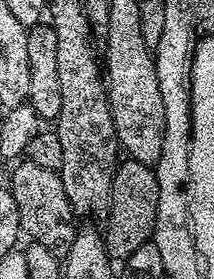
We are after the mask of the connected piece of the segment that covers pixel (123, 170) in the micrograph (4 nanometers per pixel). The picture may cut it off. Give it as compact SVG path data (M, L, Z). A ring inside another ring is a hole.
M130 159L120 160L115 167L113 187L111 188L111 210L105 218L105 240L107 254L116 262L126 262L137 247L152 240L157 219L157 203L159 202L159 188L155 178L155 170L145 163L137 163Z

